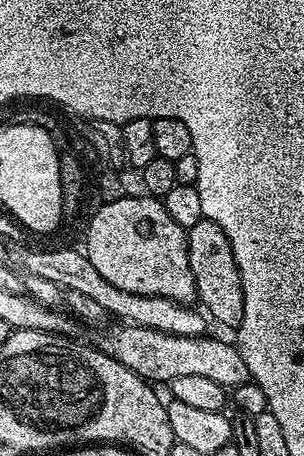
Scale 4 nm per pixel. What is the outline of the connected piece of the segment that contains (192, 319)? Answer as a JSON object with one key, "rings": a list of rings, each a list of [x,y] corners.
{"rings":[[[23,249],[19,253],[19,261],[23,264],[23,273],[32,273],[49,279],[50,282],[62,286],[64,290],[81,291],[82,294],[101,303],[105,311],[120,322],[149,327],[169,335],[202,336],[208,330],[206,316],[202,312],[199,314],[193,311],[194,308],[179,305],[176,301],[169,301],[164,297],[133,295],[121,291],[119,287],[113,287],[109,279],[101,279],[101,275],[97,275],[97,267],[93,267],[86,252],[79,250],[78,253],[75,249]]]}

